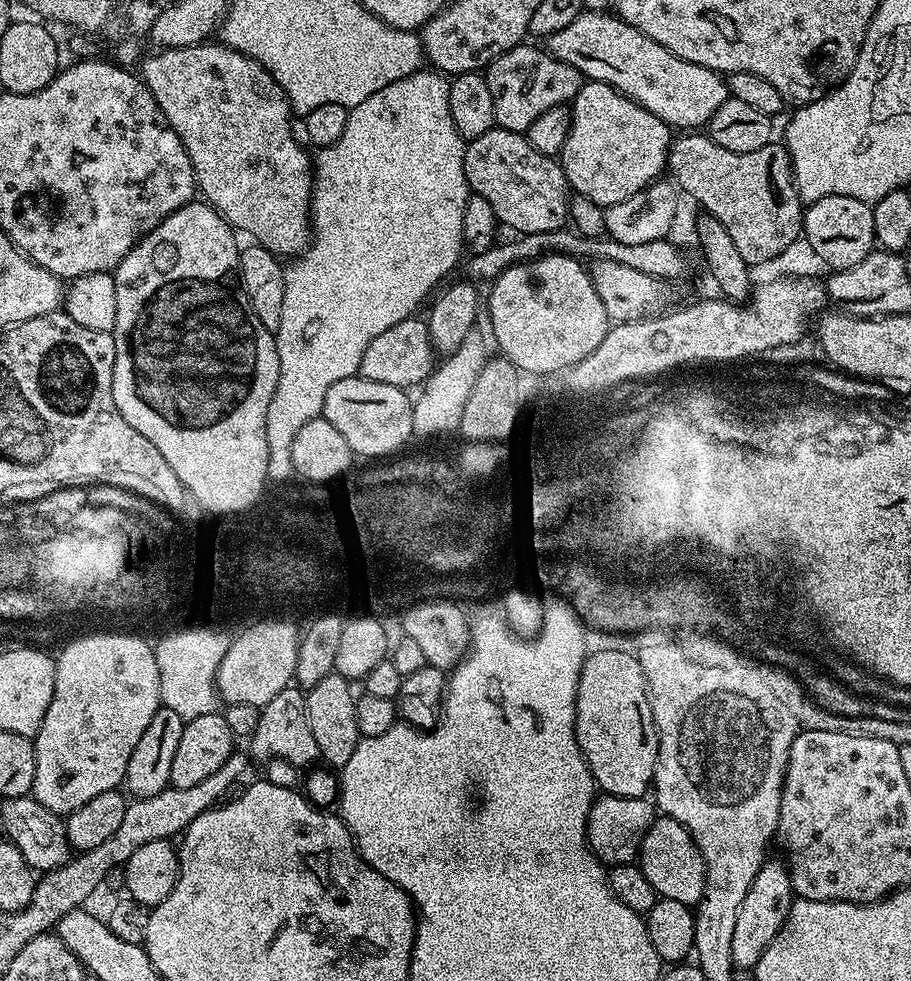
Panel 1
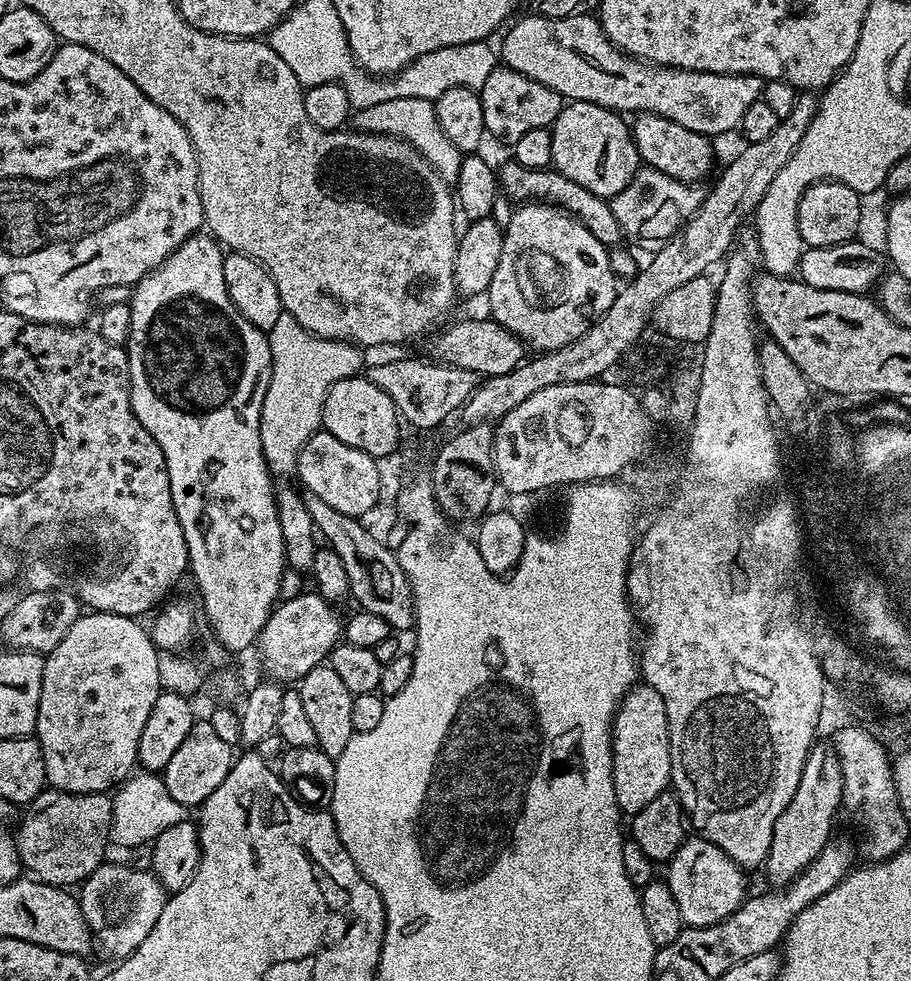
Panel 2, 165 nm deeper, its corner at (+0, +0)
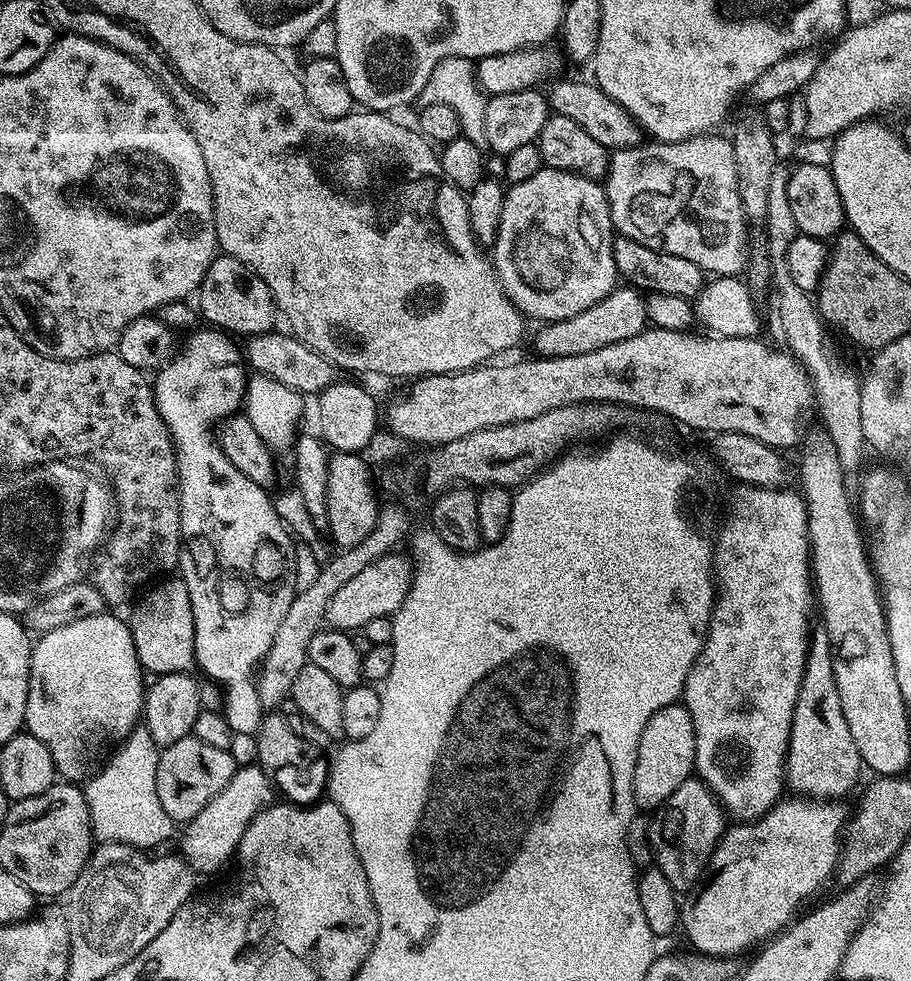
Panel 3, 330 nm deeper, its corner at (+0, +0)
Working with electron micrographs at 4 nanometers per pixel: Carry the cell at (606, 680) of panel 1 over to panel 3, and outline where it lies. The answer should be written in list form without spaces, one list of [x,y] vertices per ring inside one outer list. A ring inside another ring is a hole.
[[[683,703],[668,704],[655,712],[650,722],[646,722],[638,742],[632,779],[632,793],[637,809],[655,810],[659,804],[666,802],[666,798],[670,798],[670,794],[674,794],[674,790],[678,790],[678,786],[682,786],[682,782],[690,779],[695,767],[694,726],[690,714]]]

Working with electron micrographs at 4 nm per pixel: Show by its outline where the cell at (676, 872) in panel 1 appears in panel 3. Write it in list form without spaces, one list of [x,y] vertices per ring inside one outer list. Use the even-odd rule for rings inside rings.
[[[781,799],[756,820],[733,823],[733,828],[731,825],[716,843],[698,883],[691,889],[692,897],[683,901],[680,910],[682,930],[684,928],[697,953],[717,958],[736,958],[739,952],[747,948],[755,949],[763,945],[783,932],[805,907],[803,904],[827,880],[833,879],[836,859],[840,857],[842,833],[846,827],[843,803],[831,799],[792,799]]]

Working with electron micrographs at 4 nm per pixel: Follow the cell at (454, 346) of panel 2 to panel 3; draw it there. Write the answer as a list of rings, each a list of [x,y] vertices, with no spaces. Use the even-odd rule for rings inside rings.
[[[617,286],[610,294],[606,294],[606,298],[602,298],[602,302],[594,302],[590,310],[574,314],[574,318],[541,323],[532,344],[536,347],[535,355],[540,358],[590,354],[590,350],[602,350],[602,346],[634,338],[634,334],[643,332],[648,323],[648,305],[645,297],[631,286]]]

